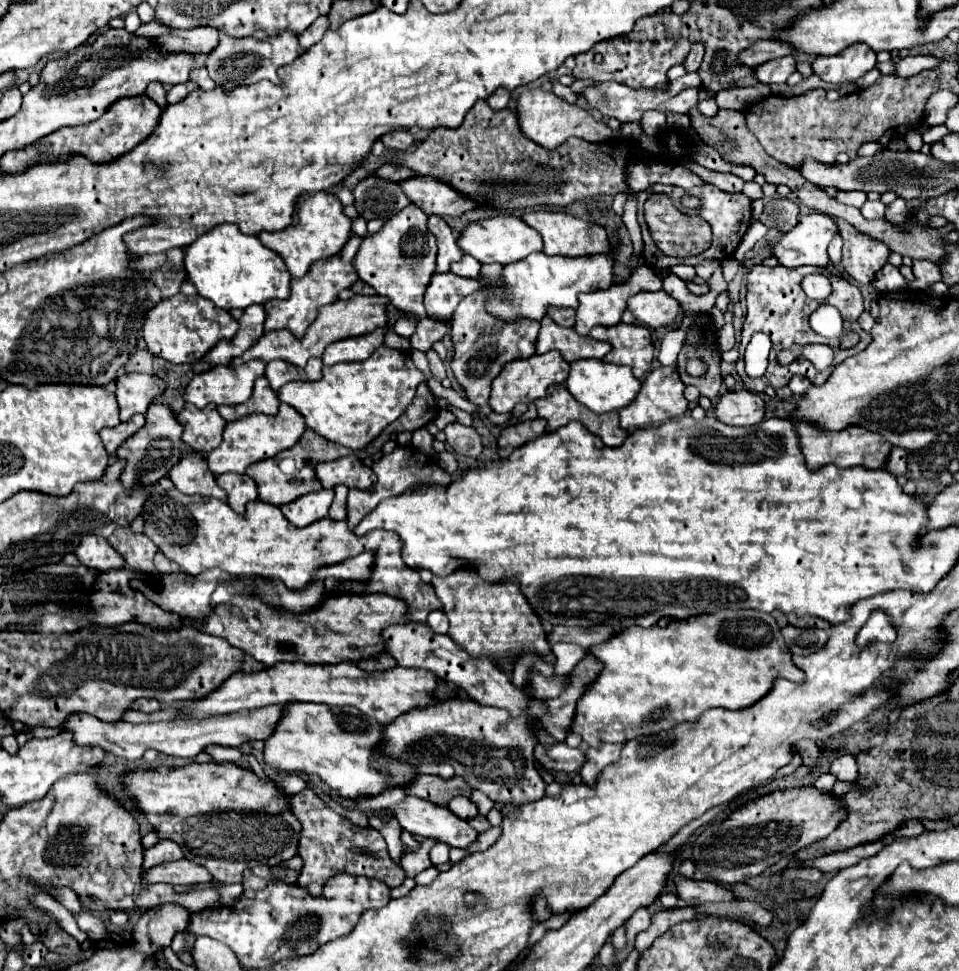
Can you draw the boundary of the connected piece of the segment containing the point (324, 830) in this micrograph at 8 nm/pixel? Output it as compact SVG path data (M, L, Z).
M310 788L308 796L306 790L288 796L288 804L302 826L298 844L298 856L304 860L298 876L298 886L302 890L306 890L310 896L318 896L322 894L326 882L336 874L366 876L394 888L394 860L390 858L386 842L378 830L372 826L352 824L346 816L340 816L330 806L326 806L324 800Z

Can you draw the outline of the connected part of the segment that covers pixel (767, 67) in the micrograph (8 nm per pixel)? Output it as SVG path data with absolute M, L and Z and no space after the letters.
M794 56L776 58L772 62L764 62L756 68L756 78L762 84L784 84L786 78L796 70Z

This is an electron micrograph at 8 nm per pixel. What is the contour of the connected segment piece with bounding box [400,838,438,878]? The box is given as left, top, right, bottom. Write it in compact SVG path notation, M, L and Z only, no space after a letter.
M427 838L420 844L420 848L416 852L404 852L402 854L402 860L400 860L400 866L404 868L406 876L408 878L414 878L418 872L422 872L424 868L430 868L432 862L428 858L428 852L431 848L438 843L433 838Z

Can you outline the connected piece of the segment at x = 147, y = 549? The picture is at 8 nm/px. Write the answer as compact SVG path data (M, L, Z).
M120 528L114 530L108 542L112 548L116 548L116 552L126 560L130 568L146 574L156 572L152 558L158 552L158 548L146 534L134 534L130 528Z

